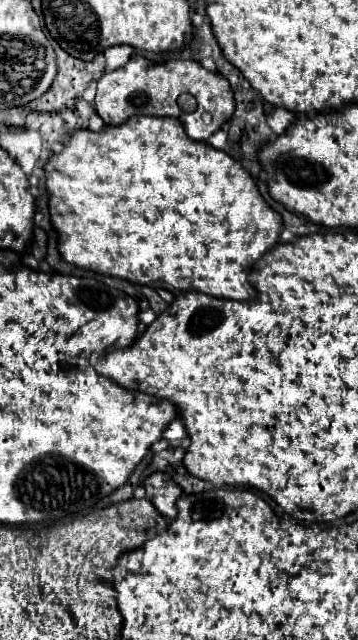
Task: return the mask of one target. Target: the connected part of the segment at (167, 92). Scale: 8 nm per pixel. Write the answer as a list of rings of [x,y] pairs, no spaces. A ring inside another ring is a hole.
[[[133,55],[131,61],[117,69],[117,71],[109,71],[103,73],[101,79],[97,81],[97,97],[95,97],[95,109],[99,113],[99,117],[103,117],[103,121],[107,125],[121,125],[131,117],[139,117],[139,115],[155,115],[155,117],[177,117],[183,121],[185,131],[191,139],[195,141],[207,141],[215,131],[219,131],[227,121],[229,115],[233,115],[233,107],[235,107],[235,99],[233,99],[233,89],[229,87],[229,81],[223,75],[217,75],[213,71],[207,71],[199,61],[165,61],[165,63],[153,63],[143,55]],[[181,93],[191,93],[197,99],[197,109],[193,113],[185,113],[179,105],[177,99]]]

